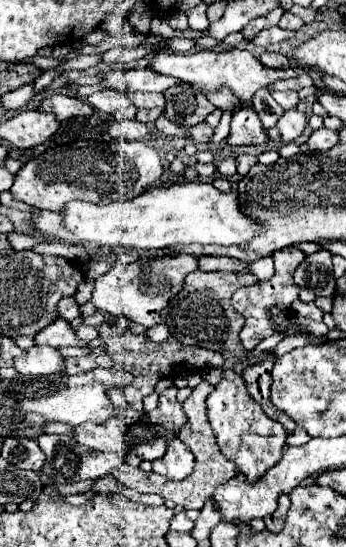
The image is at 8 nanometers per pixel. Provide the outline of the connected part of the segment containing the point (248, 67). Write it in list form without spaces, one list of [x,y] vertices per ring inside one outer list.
[[[196,50],[194,54],[174,54],[174,52],[160,52],[154,56],[150,68],[164,76],[174,76],[184,80],[186,84],[198,88],[198,90],[218,90],[220,86],[228,86],[234,90],[234,94],[242,100],[252,100],[256,90],[266,88],[274,84],[276,80],[286,78],[288,74],[284,70],[268,68],[260,60],[256,60],[248,50],[224,50],[224,52],[212,52],[212,50]]]

